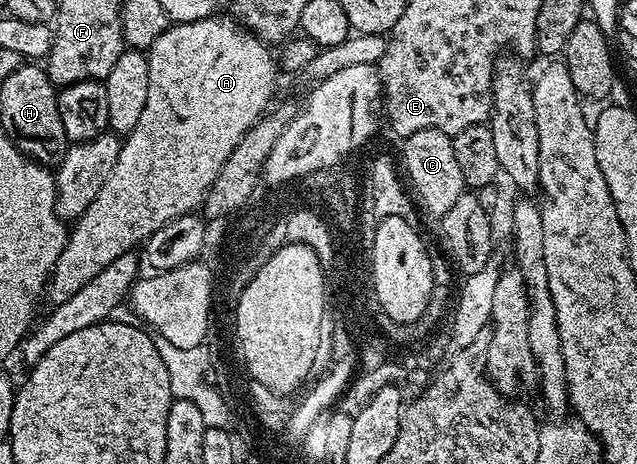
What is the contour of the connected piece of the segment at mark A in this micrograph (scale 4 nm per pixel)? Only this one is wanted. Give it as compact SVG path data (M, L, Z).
M218 18L197 19L191 23L174 23L167 26L166 31L160 33L160 37L156 37L154 44L148 49L146 57L148 61L148 101L144 101L144 109L140 112L140 121L136 121L136 129L132 129L129 135L125 136L120 149L120 157L116 161L116 169L112 169L112 173L108 173L108 181L104 181L100 193L96 193L96 201L92 201L92 205L88 205L88 209L84 209L82 216L69 230L66 245L54 263L54 270L50 273L48 299L51 299L51 304L68 301L68 297L72 297L72 293L84 289L84 285L88 285L88 281L92 281L92 277L99 275L105 267L112 265L112 261L116 261L116 257L141 248L146 238L152 233L156 233L156 229L168 225L168 221L179 219L181 215L197 212L205 204L206 195L216 181L220 169L224 169L224 161L228 161L228 157L232 157L232 149L236 149L236 145L240 145L244 133L248 133L248 129L253 123L257 123L263 115L267 114L268 108L271 106L270 98L274 95L274 82L277 81L278 75L280 76L275 52L258 36L251 35L249 31L236 25L233 18Z

